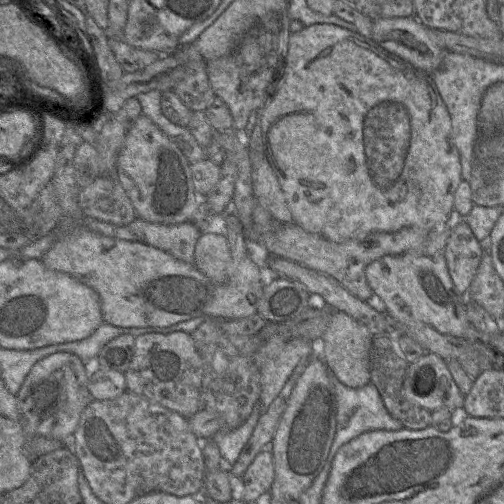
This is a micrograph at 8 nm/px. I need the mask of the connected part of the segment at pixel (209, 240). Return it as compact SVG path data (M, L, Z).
M214 233L200 235L194 250L194 265L200 272L215 282L224 282L230 259L225 236Z

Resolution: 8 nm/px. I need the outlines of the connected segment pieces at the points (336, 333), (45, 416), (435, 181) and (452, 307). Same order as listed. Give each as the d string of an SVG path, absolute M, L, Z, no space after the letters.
M333 310L329 324L318 343L318 351L329 371L342 384L357 389L367 385L371 380L371 346L372 335L364 324L341 311Z
M56 352L36 362L16 395L27 438L43 436L66 441L72 437L83 410L94 401L88 382L84 363L73 353Z
M313 24L297 33L290 33L283 70L258 115L264 154L285 195L294 224L330 241L342 243L364 238L373 232L396 232L406 227L431 230L452 220L455 193L462 181L460 154L454 141L450 114L430 74L390 54L372 38L334 24Z
M443 254L384 256L365 268L365 276L373 295L383 302L385 311L396 320L420 321L453 337L464 337L465 329L471 326L467 318L466 296L457 293Z

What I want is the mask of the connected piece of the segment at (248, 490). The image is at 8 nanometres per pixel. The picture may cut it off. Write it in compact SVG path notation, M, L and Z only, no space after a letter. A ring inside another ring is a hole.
M272 442L256 455L242 478L244 483L243 501L254 503L261 495L269 492L274 479Z

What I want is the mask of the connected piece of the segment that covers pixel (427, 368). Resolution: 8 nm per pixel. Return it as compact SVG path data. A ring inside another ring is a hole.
M425 352L409 364L403 390L408 401L429 411L439 408L462 408L463 393L448 369L447 361L435 353Z

